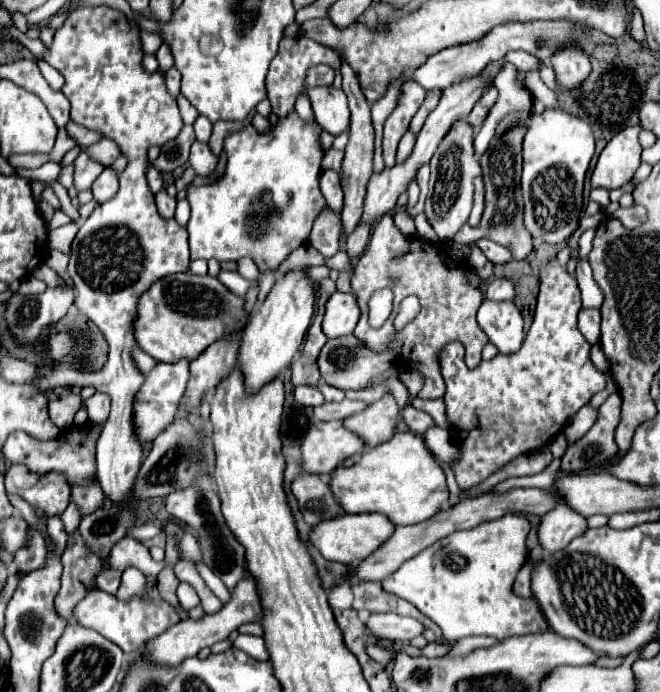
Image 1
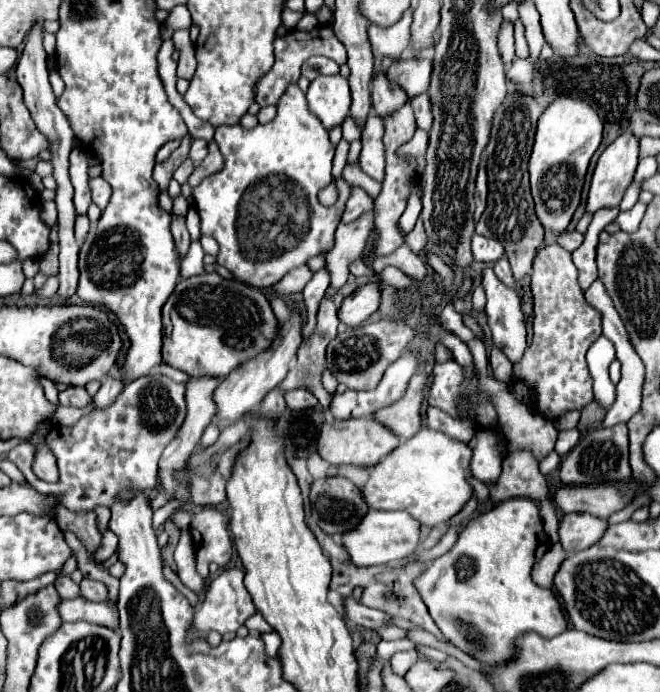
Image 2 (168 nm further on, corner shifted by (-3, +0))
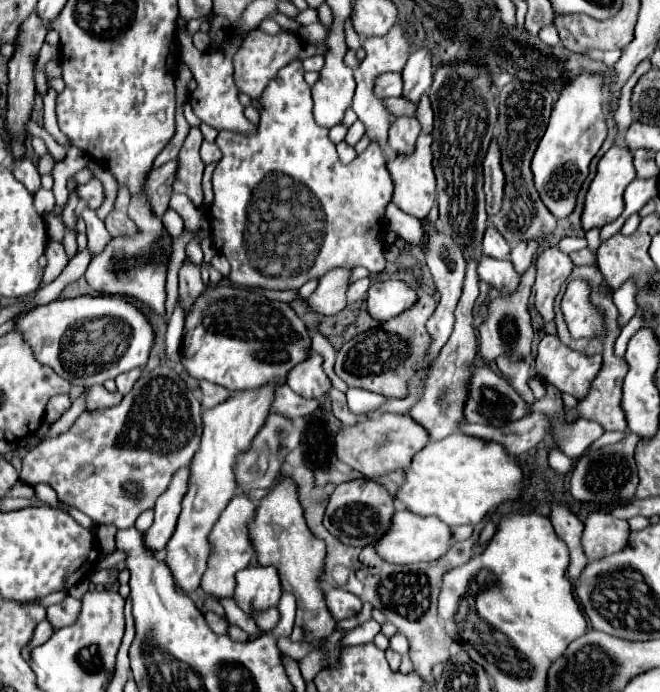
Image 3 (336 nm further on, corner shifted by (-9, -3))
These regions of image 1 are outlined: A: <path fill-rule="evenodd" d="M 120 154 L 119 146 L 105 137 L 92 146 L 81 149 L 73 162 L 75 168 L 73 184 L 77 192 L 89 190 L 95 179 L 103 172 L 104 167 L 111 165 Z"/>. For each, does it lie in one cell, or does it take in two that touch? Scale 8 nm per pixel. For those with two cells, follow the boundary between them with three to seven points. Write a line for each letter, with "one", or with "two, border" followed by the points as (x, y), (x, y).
A: two, border (84, 148), (84, 151), (92, 159), (104, 166)

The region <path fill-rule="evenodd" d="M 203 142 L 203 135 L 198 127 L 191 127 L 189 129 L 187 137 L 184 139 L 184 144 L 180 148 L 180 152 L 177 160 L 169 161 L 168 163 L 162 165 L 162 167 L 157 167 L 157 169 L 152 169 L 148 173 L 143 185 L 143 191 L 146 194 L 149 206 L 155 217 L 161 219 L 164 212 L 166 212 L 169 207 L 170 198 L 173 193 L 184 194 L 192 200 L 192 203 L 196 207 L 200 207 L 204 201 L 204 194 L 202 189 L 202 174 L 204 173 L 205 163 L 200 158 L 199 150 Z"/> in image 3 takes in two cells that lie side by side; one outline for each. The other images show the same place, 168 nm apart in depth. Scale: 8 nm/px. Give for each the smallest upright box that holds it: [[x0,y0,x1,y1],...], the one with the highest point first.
[[173,127,205,207],[143,160,177,219]]

